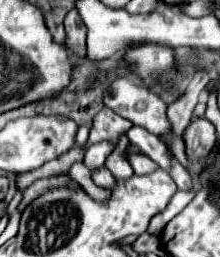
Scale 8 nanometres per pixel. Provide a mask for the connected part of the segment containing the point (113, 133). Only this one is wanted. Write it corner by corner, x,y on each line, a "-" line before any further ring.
103,107
101,113
93,119
91,133
89,133
89,143
87,145
99,143
103,139
107,139
107,141
119,141
119,135
127,133
127,129
131,129
131,125
133,125
131,121
123,119
121,115
113,115
111,109

